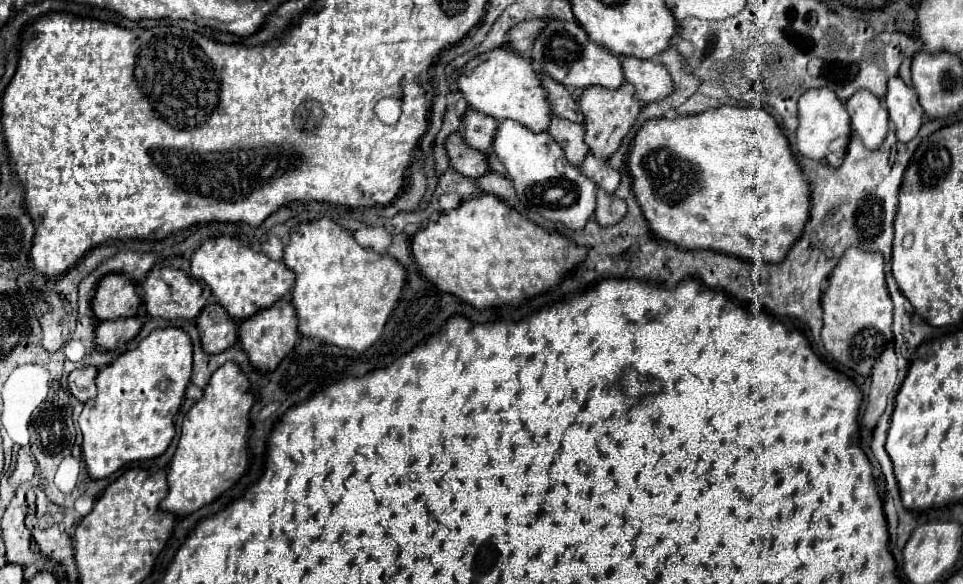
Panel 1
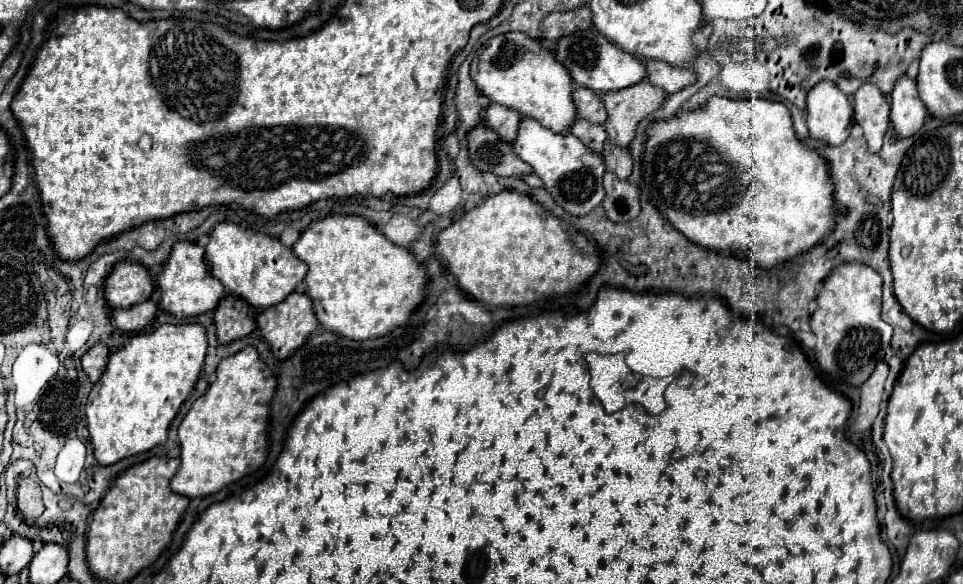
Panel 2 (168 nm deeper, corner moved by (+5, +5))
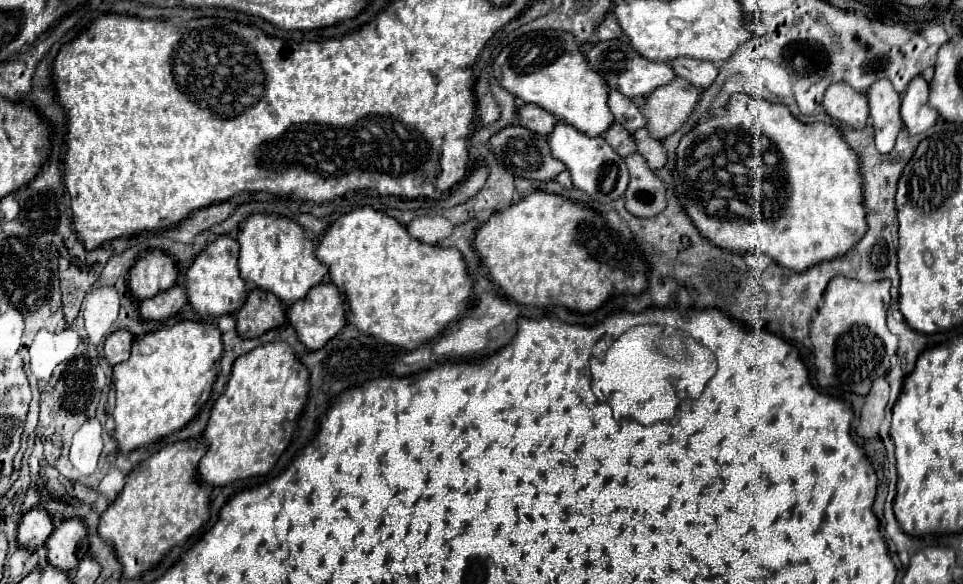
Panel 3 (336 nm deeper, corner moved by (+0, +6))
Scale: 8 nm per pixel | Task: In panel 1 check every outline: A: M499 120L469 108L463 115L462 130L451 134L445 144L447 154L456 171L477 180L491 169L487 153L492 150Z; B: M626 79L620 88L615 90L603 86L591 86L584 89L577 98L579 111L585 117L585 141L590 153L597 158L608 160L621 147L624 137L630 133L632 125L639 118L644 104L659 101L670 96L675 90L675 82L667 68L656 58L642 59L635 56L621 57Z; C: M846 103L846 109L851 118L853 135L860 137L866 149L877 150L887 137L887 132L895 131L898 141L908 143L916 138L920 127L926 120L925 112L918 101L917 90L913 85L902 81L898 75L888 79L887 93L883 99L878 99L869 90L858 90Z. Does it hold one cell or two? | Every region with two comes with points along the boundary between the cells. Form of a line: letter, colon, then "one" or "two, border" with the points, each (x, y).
A: two, border (462, 130), (461, 134), (469, 145), (486, 153)
B: two, border (626, 83), (629, 82), (633, 85), (634, 95), (644, 103)
C: two, border (882, 100), (887, 114), (891, 127)

